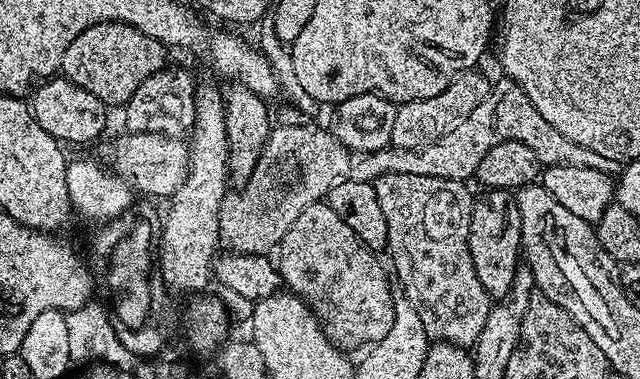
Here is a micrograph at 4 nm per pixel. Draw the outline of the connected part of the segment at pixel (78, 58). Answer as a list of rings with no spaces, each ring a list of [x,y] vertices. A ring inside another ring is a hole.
[[[96,23],[91,25],[91,29],[83,29],[83,33],[67,45],[60,74],[79,89],[95,93],[95,97],[107,105],[124,105],[128,103],[131,93],[147,81],[147,77],[163,70],[167,63],[165,54],[165,44],[155,37],[147,37],[147,33],[139,33],[139,29],[129,23]]]

